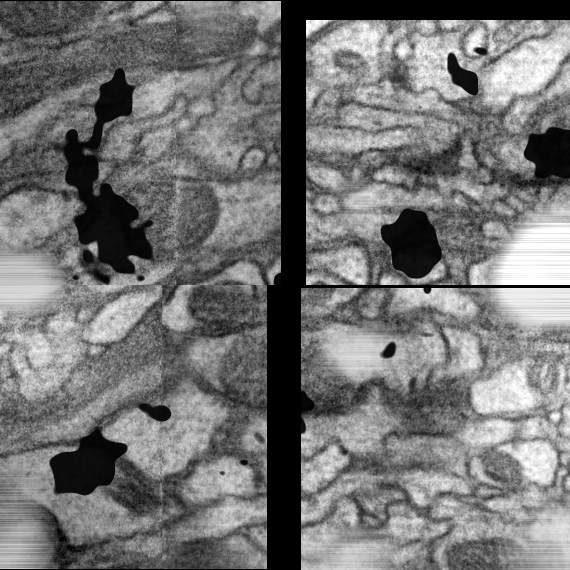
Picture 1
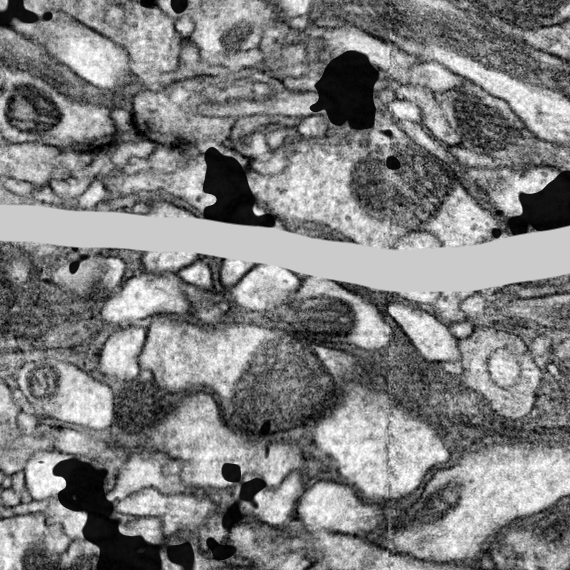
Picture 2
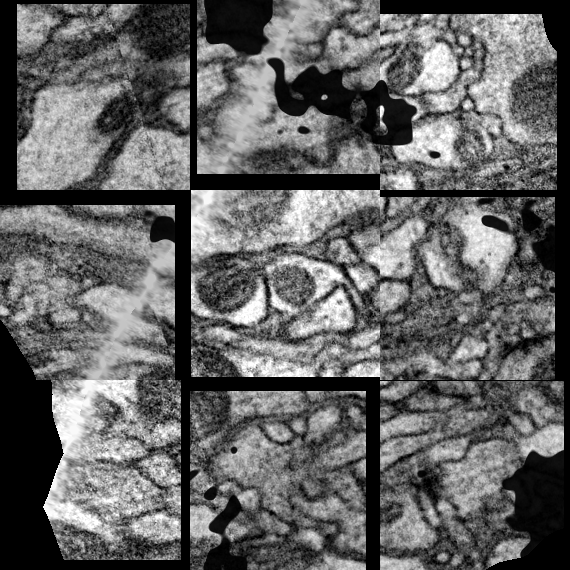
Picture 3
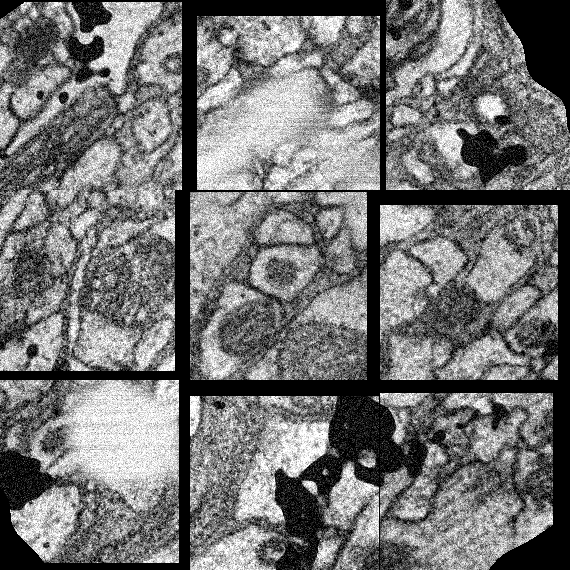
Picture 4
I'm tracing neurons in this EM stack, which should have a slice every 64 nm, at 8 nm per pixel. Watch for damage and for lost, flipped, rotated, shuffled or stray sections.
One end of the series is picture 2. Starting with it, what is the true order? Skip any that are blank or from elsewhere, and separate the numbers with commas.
2, 4, 1, 3

